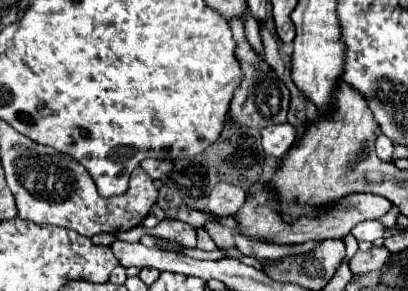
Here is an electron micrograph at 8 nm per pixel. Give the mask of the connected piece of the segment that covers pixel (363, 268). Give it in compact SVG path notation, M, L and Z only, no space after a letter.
M371 247L369 251L357 251L353 259L349 259L349 267L353 275L363 275L369 271L381 269L387 259L389 259L389 249L387 247Z

